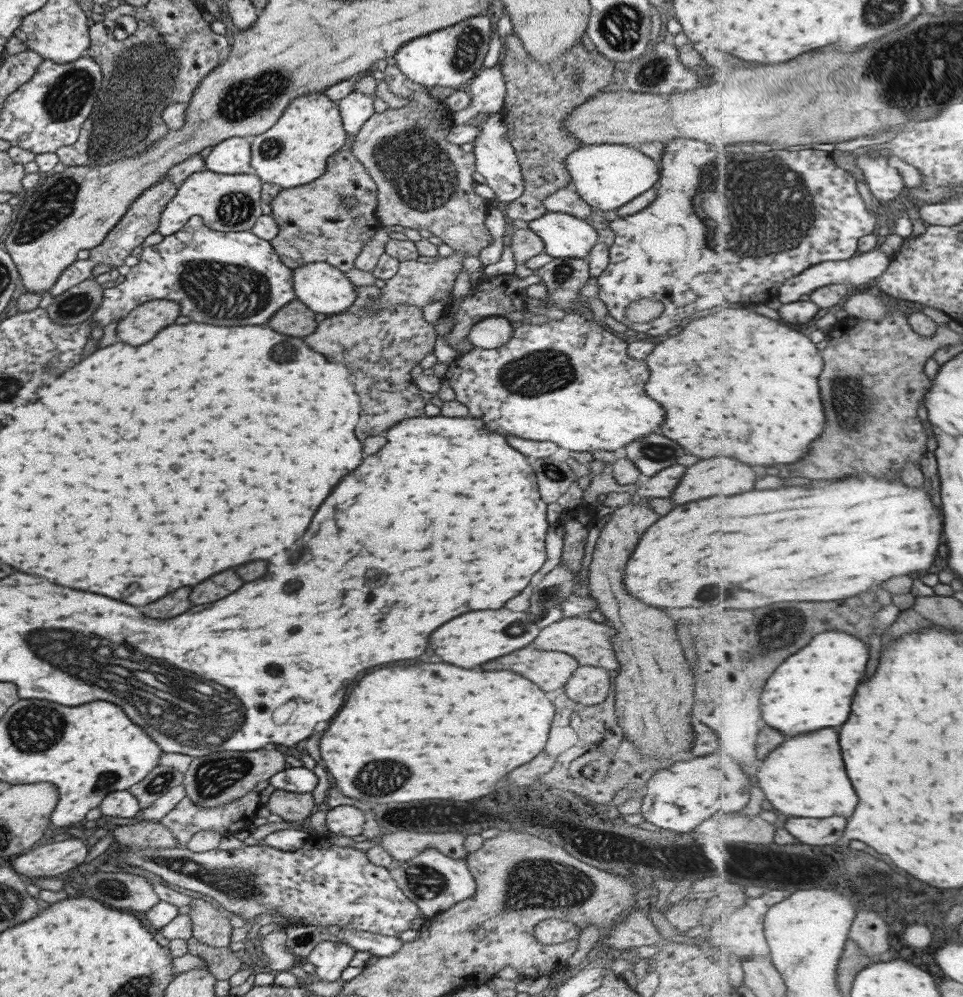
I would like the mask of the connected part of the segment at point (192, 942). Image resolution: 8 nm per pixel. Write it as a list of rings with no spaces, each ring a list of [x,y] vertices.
[[[190,936],[185,944],[187,945],[187,953],[202,958],[207,964],[208,973],[217,981],[227,981],[245,964],[245,961],[238,959],[228,946],[211,948],[211,946],[201,944],[193,936]]]

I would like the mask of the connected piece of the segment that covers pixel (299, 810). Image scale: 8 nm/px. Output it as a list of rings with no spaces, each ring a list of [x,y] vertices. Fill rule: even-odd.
[[[275,789],[264,805],[269,813],[279,816],[284,822],[297,822],[313,813],[313,797],[311,793],[285,792]]]

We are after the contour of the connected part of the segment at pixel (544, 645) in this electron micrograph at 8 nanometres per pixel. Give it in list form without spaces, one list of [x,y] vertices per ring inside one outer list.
[[[573,616],[557,620],[557,622],[541,628],[541,632],[535,636],[535,640],[531,644],[535,650],[555,650],[555,652],[568,654],[581,666],[597,666],[607,671],[617,671],[619,663],[615,658],[613,648],[611,648],[611,636],[615,633],[614,628],[609,624],[603,626],[587,616]]]

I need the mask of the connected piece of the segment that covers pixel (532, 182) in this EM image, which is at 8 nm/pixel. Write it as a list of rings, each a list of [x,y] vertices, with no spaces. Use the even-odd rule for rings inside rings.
[[[512,32],[505,36],[504,56],[497,66],[500,68],[504,87],[506,88],[501,113],[507,126],[509,142],[516,154],[522,179],[524,180],[523,192],[515,200],[506,203],[504,215],[509,221],[524,220],[528,223],[547,212],[542,203],[546,196],[570,183],[570,176],[565,168],[564,158],[570,152],[581,147],[583,143],[573,139],[568,132],[564,132],[562,122],[576,106],[585,102],[587,98],[595,93],[601,92],[599,90],[611,82],[614,63],[600,53],[588,51],[581,43],[575,43],[560,56],[555,66],[539,66],[539,64],[533,63],[533,58],[528,55],[517,35]]]

